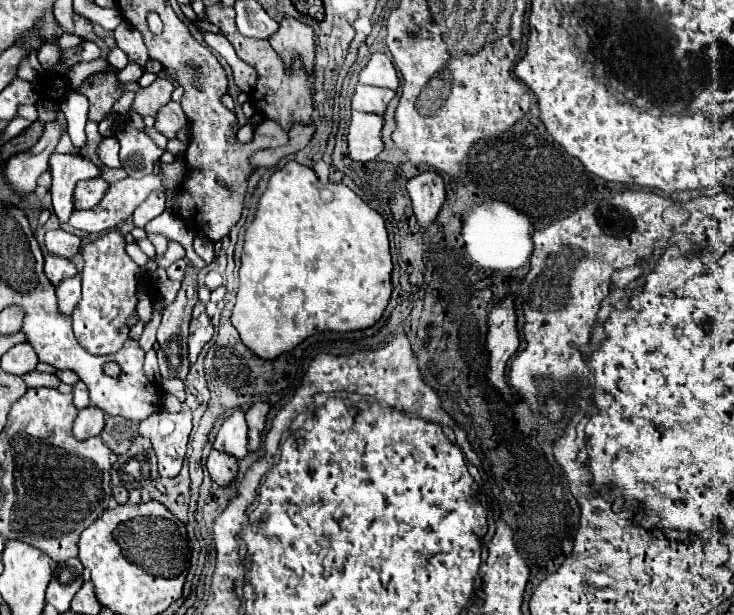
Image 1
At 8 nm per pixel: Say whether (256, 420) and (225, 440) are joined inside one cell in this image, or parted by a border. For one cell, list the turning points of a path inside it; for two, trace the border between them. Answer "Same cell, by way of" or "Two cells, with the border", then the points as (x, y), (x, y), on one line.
Two cells, with the border (244, 409), (246, 423), (248, 424), (248, 439), (250, 451)

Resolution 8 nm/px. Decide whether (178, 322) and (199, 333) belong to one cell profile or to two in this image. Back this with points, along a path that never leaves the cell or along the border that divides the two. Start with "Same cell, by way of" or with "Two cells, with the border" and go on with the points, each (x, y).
Two cells, with the border (190, 324), (191, 314), (194, 305), (197, 302), (199, 302)

